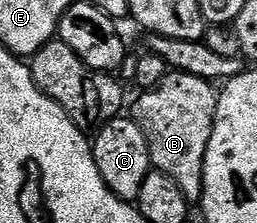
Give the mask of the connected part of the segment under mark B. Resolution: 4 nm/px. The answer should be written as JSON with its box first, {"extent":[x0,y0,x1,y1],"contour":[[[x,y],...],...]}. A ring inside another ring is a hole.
{"extent":[132,70,219,205],"contour":[[[167,70],[166,76],[157,87],[152,87],[141,92],[142,96],[134,103],[132,118],[137,123],[138,128],[144,133],[148,141],[148,153],[153,170],[164,173],[180,185],[180,193],[191,205],[198,205],[202,202],[202,190],[204,189],[204,161],[206,160],[206,150],[208,141],[212,141],[212,129],[214,128],[214,118],[218,108],[219,92],[214,91],[215,84],[209,79],[192,77],[192,73],[183,71]]]}

